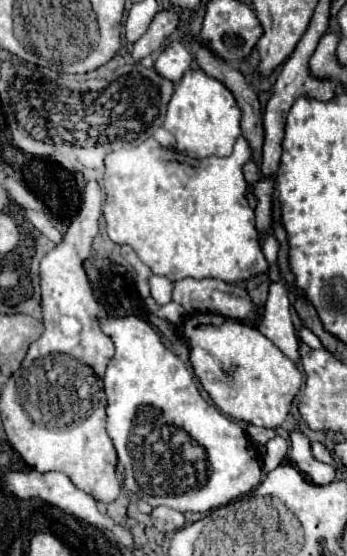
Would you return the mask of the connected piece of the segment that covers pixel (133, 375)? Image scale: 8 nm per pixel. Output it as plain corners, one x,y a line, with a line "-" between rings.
102,310
100,328
116,346
114,358
106,368
104,392
108,398
108,436
118,452
118,460
124,464
126,490
150,506
168,506
180,512
210,512
260,484
260,458
242,426
200,396
184,362
162,344
158,332
148,322
136,316
108,316

